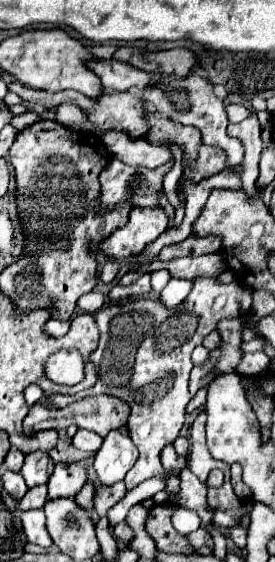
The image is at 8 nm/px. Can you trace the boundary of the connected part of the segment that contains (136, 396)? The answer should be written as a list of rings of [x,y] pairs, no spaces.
[[[197,276],[193,280],[193,288],[189,292],[189,296],[175,308],[165,308],[165,304],[161,300],[141,300],[141,312],[133,312],[133,314],[125,314],[127,318],[113,318],[111,322],[97,322],[99,330],[101,330],[101,342],[99,348],[89,356],[89,360],[97,366],[97,384],[91,390],[83,390],[75,396],[51,396],[51,402],[57,408],[63,408],[67,404],[71,404],[73,400],[91,396],[91,394],[109,394],[115,398],[121,398],[129,404],[131,414],[127,420],[127,428],[129,428],[129,438],[133,440],[133,444],[139,450],[139,460],[135,462],[135,466],[127,472],[125,476],[125,486],[127,490],[135,488],[139,482],[159,476],[165,472],[165,468],[161,466],[161,450],[175,442],[175,438],[179,436],[183,422],[185,422],[185,408],[191,400],[187,384],[189,384],[189,374],[193,368],[191,362],[191,352],[203,342],[203,338],[213,332],[217,328],[217,322],[221,318],[241,318],[243,310],[251,308],[251,288],[241,284],[241,282],[231,282],[231,284],[217,284],[217,278],[203,278]]]

